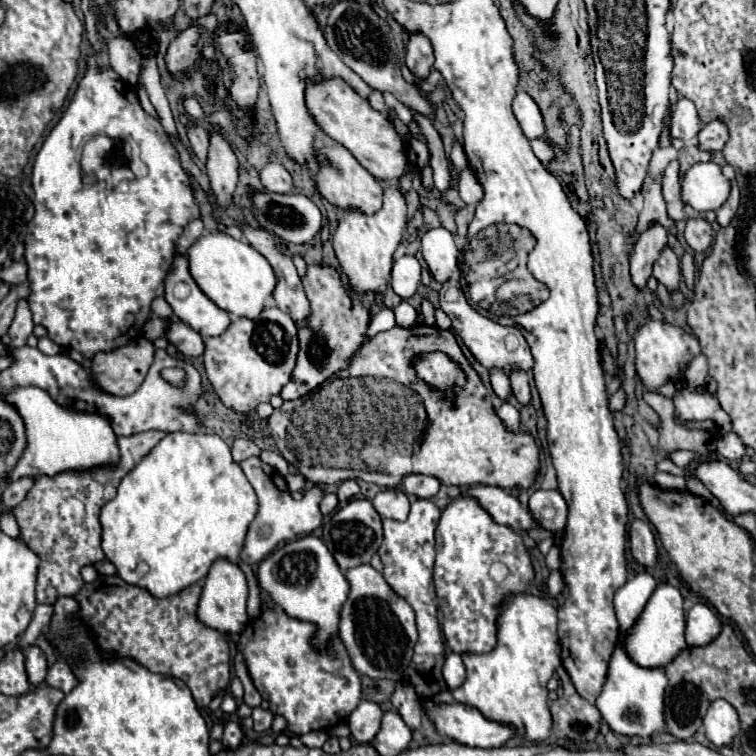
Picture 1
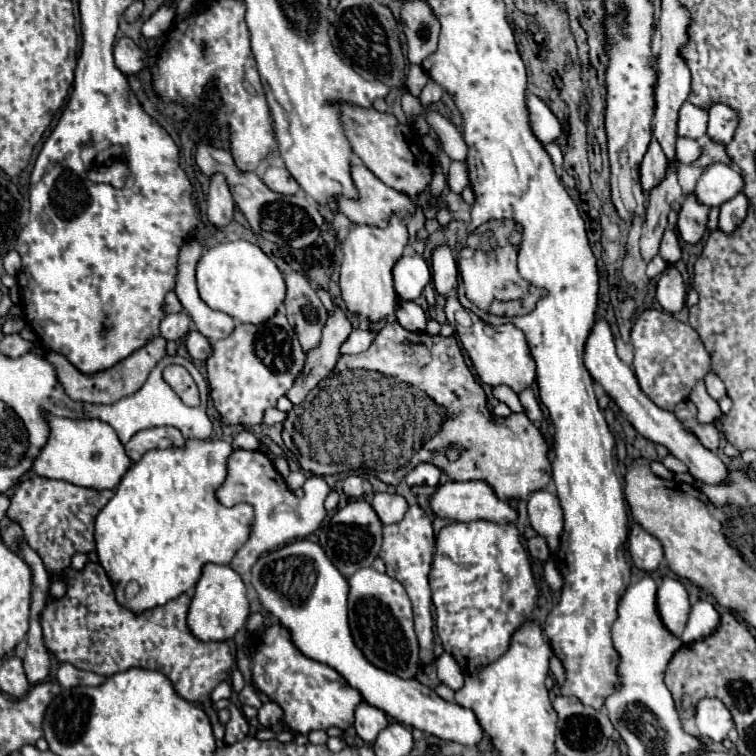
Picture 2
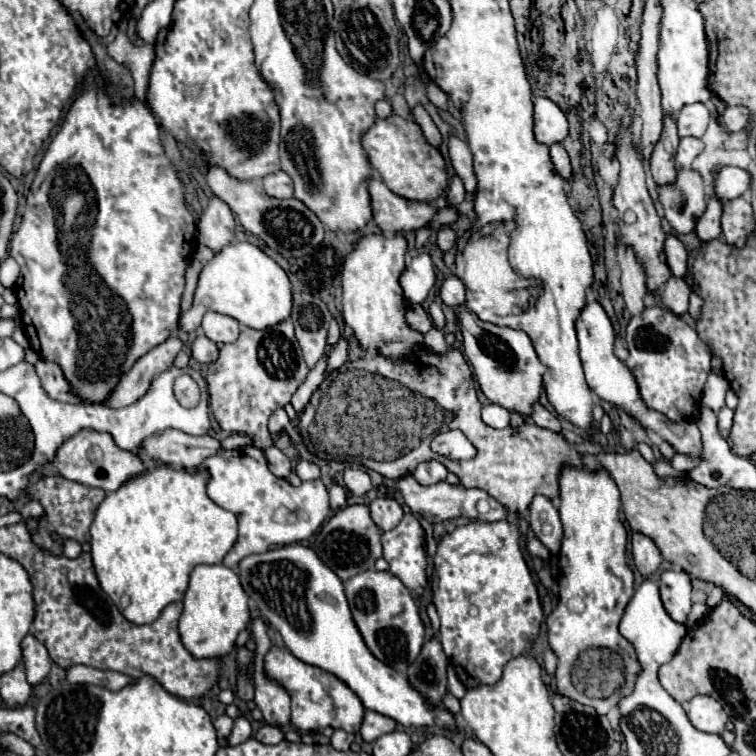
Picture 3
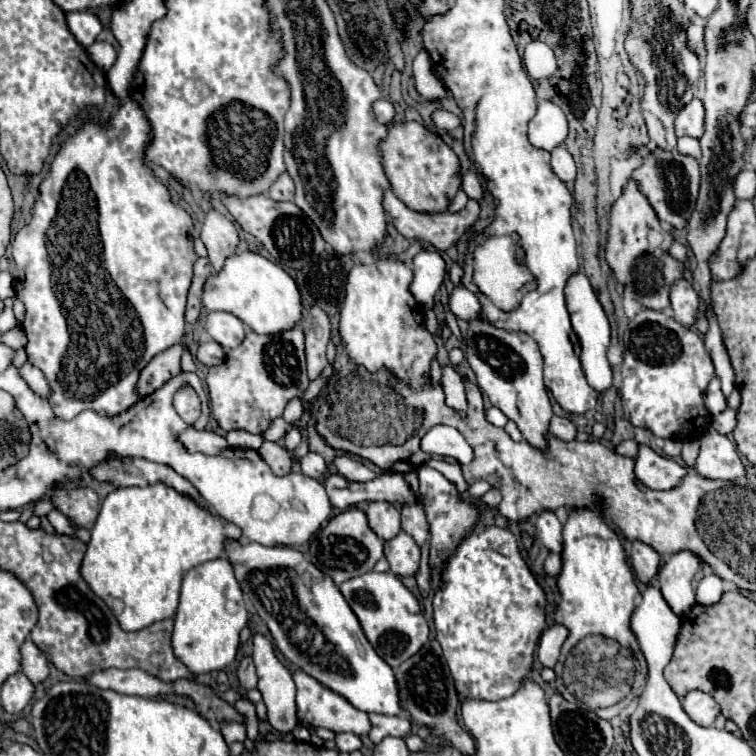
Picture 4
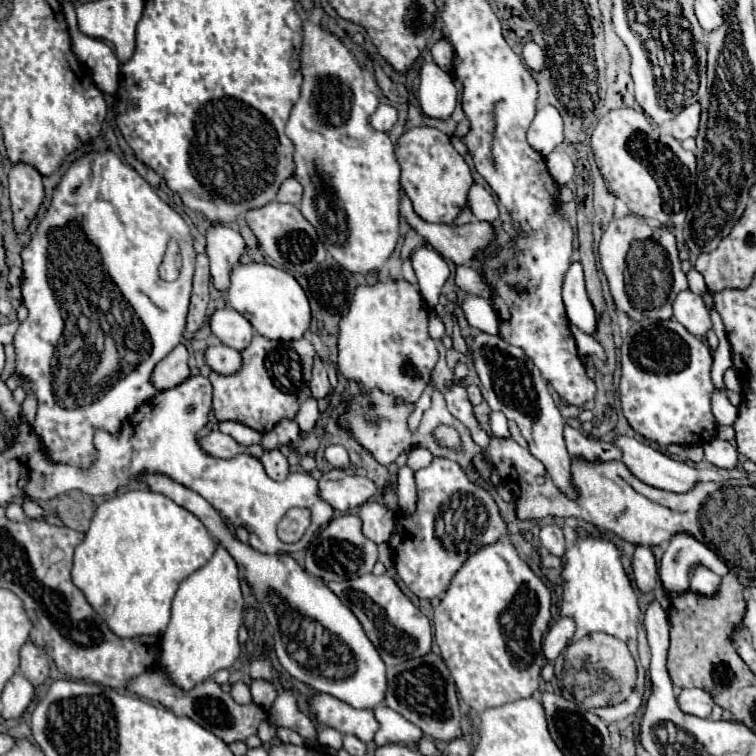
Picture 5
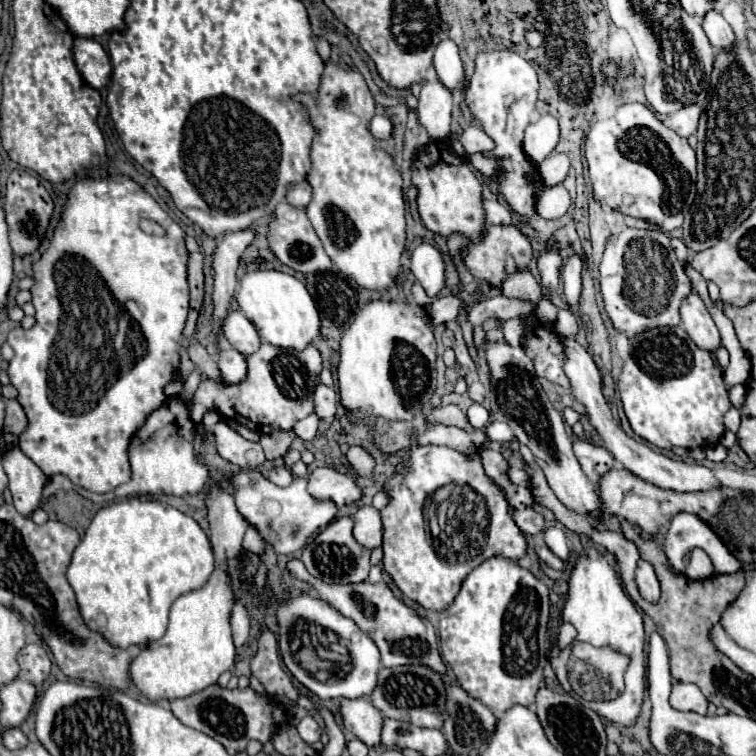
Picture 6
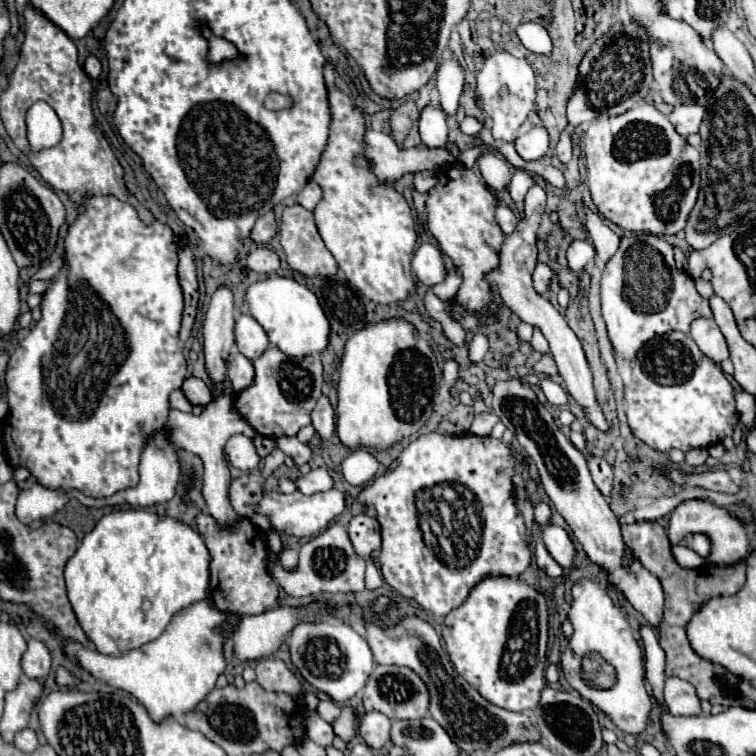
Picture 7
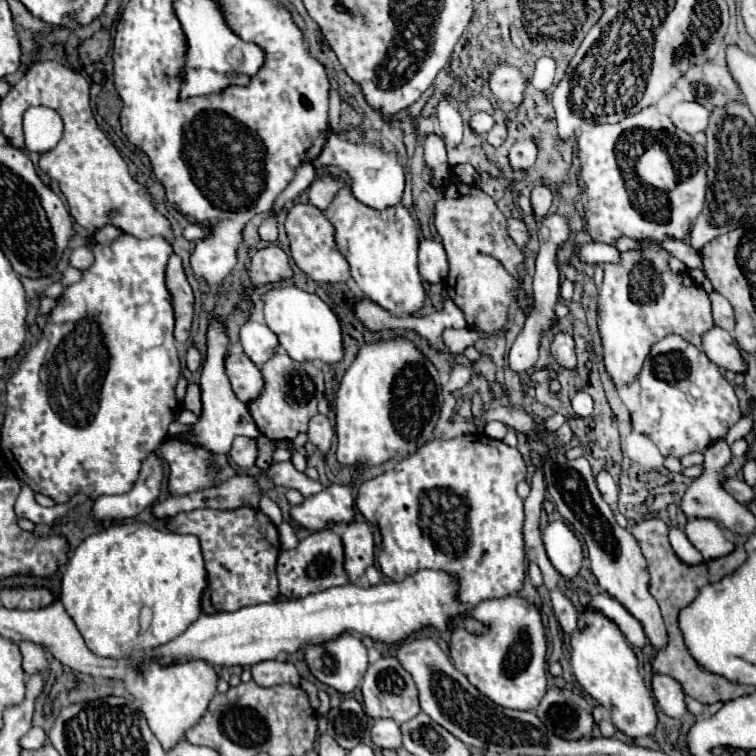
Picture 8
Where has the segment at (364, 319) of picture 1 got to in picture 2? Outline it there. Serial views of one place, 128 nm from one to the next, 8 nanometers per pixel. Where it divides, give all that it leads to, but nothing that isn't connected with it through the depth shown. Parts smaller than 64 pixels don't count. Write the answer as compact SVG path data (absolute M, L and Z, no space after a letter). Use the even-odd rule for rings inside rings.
M334 304L334 312L328 314L326 326L322 328L320 344L306 352L304 370L296 378L294 386L286 392L286 396L292 404L302 404L306 394L312 388L316 388L318 382L334 370L334 366L340 358L340 346L346 342L350 332L352 332L352 322L348 320L346 312Z

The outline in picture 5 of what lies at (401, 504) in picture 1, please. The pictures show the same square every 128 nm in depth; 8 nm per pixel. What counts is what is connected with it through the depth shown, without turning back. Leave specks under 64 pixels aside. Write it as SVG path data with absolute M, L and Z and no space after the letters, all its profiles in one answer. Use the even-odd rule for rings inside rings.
M370 500L360 506L358 516L362 518L362 532L374 540L376 544L390 542L390 538L396 534L396 520L398 514L386 506L382 506L376 500Z

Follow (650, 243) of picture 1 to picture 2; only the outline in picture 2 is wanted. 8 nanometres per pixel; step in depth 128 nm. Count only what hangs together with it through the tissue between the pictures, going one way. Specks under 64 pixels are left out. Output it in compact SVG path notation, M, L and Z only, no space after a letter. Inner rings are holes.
M670 164L666 170L664 182L656 186L648 198L646 222L644 222L642 236L640 236L640 254L644 262L650 262L658 254L670 206L674 204L676 198L680 198L680 194L682 192L680 192L678 178L676 178L676 166Z

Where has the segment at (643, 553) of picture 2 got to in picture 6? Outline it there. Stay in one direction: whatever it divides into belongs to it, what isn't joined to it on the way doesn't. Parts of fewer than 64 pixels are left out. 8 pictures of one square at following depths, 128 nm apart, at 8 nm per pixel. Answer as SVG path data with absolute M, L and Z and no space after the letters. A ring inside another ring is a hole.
M639 559L635 572L635 581L644 600L648 600L648 602L656 602L658 600L660 584L658 584L654 568L649 562Z

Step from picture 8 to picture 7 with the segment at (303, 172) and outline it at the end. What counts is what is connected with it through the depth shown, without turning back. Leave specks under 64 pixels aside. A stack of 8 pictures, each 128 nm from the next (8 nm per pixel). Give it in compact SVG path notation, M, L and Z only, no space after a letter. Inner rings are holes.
M268 212L264 216L260 216L250 232L250 240L264 240L264 244L276 234L276 220L274 220L274 212Z

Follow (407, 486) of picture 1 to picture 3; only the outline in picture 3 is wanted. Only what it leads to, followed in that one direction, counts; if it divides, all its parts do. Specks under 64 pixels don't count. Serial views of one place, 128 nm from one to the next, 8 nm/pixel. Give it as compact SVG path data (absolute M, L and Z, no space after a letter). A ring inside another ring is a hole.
M428 460L418 464L418 468L412 472L414 480L422 486L432 486L444 480L444 466L438 460Z

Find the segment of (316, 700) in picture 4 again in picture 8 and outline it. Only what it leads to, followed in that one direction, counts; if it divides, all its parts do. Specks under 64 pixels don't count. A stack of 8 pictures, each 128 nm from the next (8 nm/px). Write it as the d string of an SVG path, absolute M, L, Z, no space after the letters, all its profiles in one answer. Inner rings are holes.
M378 718L374 720L370 728L370 740L378 748L390 748L390 750L400 750L402 748L402 734L400 726L394 720L388 718Z

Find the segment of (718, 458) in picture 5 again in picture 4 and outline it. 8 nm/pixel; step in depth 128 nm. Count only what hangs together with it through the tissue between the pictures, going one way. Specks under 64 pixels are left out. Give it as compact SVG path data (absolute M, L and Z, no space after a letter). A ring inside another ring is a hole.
M708 426L700 436L700 456L694 472L710 480L734 480L746 476L746 466L736 452L736 444Z

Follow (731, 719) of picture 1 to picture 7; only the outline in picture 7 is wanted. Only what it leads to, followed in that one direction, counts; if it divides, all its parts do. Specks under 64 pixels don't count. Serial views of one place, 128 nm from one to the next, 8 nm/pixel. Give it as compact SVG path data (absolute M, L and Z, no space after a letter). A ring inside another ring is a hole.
M668 678L664 688L664 702L674 716L694 716L702 714L700 698L696 688L680 678Z

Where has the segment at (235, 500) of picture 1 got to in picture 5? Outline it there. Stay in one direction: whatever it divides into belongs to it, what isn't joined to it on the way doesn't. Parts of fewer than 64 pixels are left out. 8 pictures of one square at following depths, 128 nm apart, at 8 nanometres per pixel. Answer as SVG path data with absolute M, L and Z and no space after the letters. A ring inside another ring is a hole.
M222 422L220 432L232 436L240 446L254 446L254 444L260 444L260 440L262 440L262 434L258 434L256 430L250 430L248 426L242 426L238 422ZM128 490L98 506L84 542L76 548L72 578L120 638L162 634L180 582L202 568L215 550L206 526L192 512L164 494Z

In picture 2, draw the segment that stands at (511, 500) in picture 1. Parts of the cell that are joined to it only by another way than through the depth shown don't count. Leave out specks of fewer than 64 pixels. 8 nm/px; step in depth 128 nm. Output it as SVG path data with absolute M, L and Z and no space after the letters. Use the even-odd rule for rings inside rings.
M448 482L442 484L436 494L430 498L430 508L436 516L440 518L448 518L448 520L460 520L460 522L470 522L470 520L490 520L496 524L508 524L508 514L510 514L510 524L514 524L518 520L518 512L510 506L510 502L500 500L492 486L486 482Z

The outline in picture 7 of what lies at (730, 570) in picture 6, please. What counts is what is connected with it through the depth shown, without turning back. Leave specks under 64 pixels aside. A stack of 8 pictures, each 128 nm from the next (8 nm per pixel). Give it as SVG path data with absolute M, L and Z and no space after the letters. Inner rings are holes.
M690 500L690 502L682 502L670 518L670 526L668 526L668 538L670 544L676 546L680 544L686 536L690 534L704 534L708 536L712 550L710 550L710 564L716 566L732 566L738 564L742 560L746 560L748 556L748 532L746 532L746 524L734 516L728 514L728 510L718 508L714 504L702 502L702 500Z

